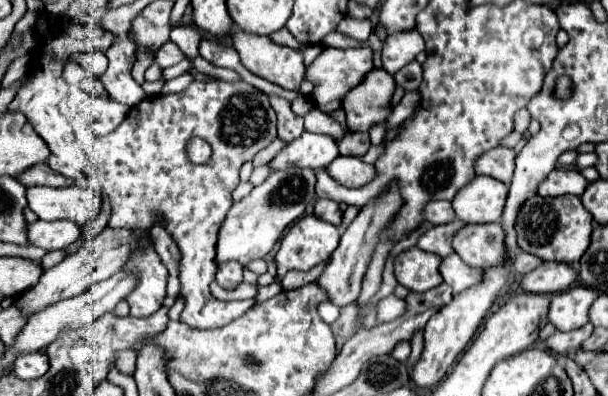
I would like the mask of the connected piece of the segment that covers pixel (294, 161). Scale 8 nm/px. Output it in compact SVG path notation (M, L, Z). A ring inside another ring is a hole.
M303 131L303 135L293 143L289 143L287 147L283 147L269 165L271 169L287 169L287 167L323 169L337 155L339 155L337 141L331 135L317 135Z

